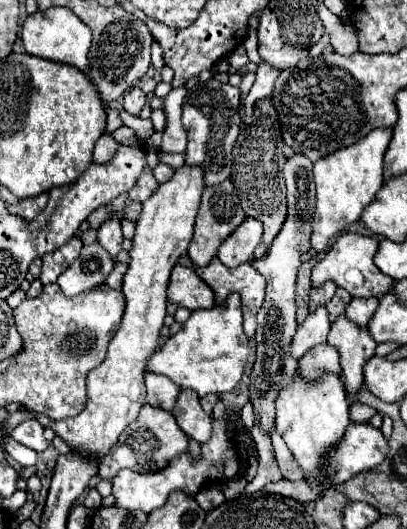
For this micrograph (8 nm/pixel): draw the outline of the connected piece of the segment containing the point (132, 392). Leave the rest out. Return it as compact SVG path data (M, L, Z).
M184 165L176 169L174 177L168 183L160 185L156 193L142 205L142 215L136 223L136 235L132 239L134 245L130 249L132 261L124 275L122 287L122 293L126 297L126 313L108 345L106 359L86 377L86 407L72 419L52 421L44 415L38 417L44 427L52 427L56 435L66 441L70 451L76 451L86 459L100 461L106 457L106 453L110 453L110 449L118 443L120 433L138 417L138 411L146 403L144 371L150 357L158 351L160 329L164 327L166 317L166 289L170 283L170 273L178 259L186 255L192 241L192 229L202 189L202 169L190 169Z

